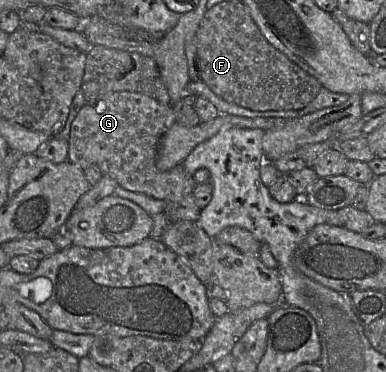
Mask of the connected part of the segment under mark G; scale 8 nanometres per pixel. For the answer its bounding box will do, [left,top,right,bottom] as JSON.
[67,91,196,221]

